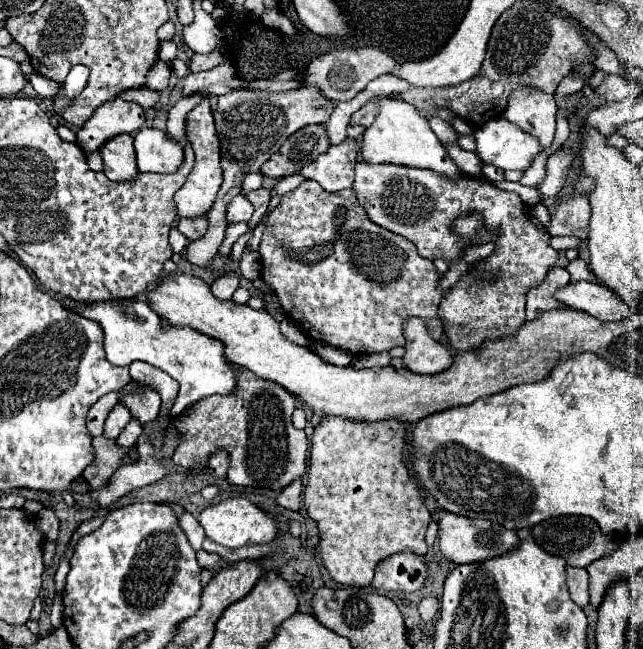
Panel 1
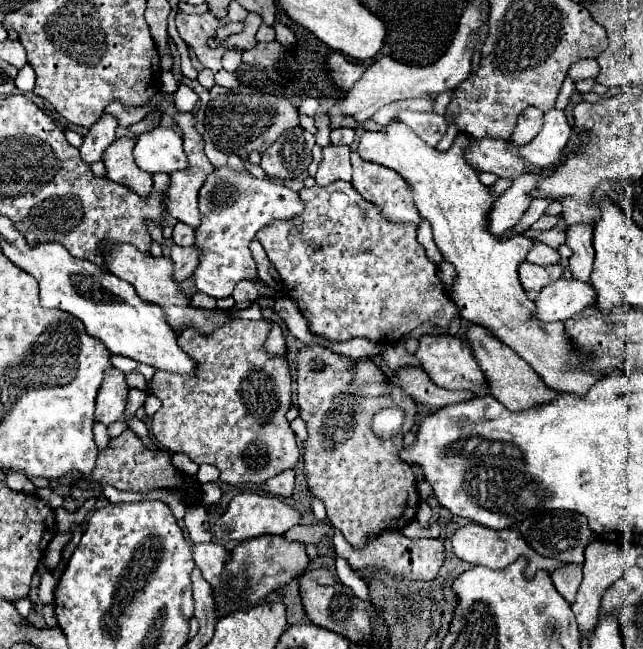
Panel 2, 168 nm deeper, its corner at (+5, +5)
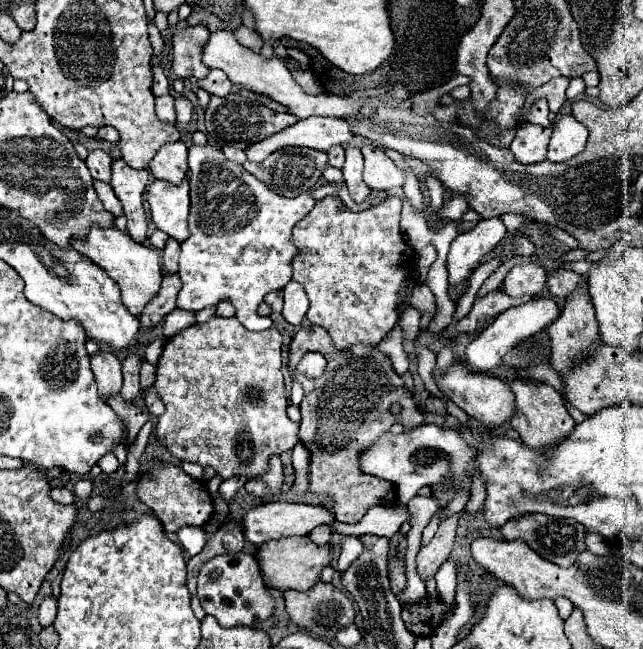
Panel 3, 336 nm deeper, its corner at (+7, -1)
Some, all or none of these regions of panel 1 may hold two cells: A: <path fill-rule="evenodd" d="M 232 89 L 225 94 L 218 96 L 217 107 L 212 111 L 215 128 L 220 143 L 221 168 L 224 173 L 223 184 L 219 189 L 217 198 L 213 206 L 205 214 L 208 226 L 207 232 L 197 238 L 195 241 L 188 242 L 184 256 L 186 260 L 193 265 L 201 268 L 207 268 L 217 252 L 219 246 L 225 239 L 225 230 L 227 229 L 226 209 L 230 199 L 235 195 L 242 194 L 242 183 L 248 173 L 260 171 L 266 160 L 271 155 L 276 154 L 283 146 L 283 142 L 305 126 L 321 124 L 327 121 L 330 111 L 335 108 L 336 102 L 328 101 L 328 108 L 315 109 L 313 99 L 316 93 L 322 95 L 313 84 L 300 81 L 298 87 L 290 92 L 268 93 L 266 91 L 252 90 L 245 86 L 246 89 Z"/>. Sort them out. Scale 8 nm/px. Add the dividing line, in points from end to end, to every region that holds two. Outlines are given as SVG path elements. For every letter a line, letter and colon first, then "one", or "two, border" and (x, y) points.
A: one

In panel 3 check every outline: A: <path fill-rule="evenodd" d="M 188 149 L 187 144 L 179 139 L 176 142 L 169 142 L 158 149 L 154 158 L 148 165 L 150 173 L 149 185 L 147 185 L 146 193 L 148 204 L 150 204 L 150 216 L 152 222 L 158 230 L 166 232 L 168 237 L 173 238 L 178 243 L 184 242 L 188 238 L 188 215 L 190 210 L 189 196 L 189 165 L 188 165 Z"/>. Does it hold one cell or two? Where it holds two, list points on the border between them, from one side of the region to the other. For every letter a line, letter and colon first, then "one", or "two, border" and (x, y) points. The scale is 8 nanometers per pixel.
A: two, border (152, 179), (162, 179), (175, 185), (186, 179)

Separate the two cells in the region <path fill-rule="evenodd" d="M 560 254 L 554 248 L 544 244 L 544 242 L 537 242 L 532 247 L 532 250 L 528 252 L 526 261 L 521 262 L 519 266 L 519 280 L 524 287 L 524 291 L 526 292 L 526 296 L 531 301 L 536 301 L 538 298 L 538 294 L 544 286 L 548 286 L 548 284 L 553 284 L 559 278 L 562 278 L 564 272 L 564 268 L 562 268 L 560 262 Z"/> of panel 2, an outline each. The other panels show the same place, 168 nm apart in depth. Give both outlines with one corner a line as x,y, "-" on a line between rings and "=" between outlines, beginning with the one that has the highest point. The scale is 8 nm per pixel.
537,242
528,252
526,261
540,266
549,266
550,264
558,264
560,262
560,254
554,248
544,244
544,242
=
524,261
519,266
519,280
528,299
536,301
540,290
562,278
562,272
564,272
564,268
559,263
540,266

